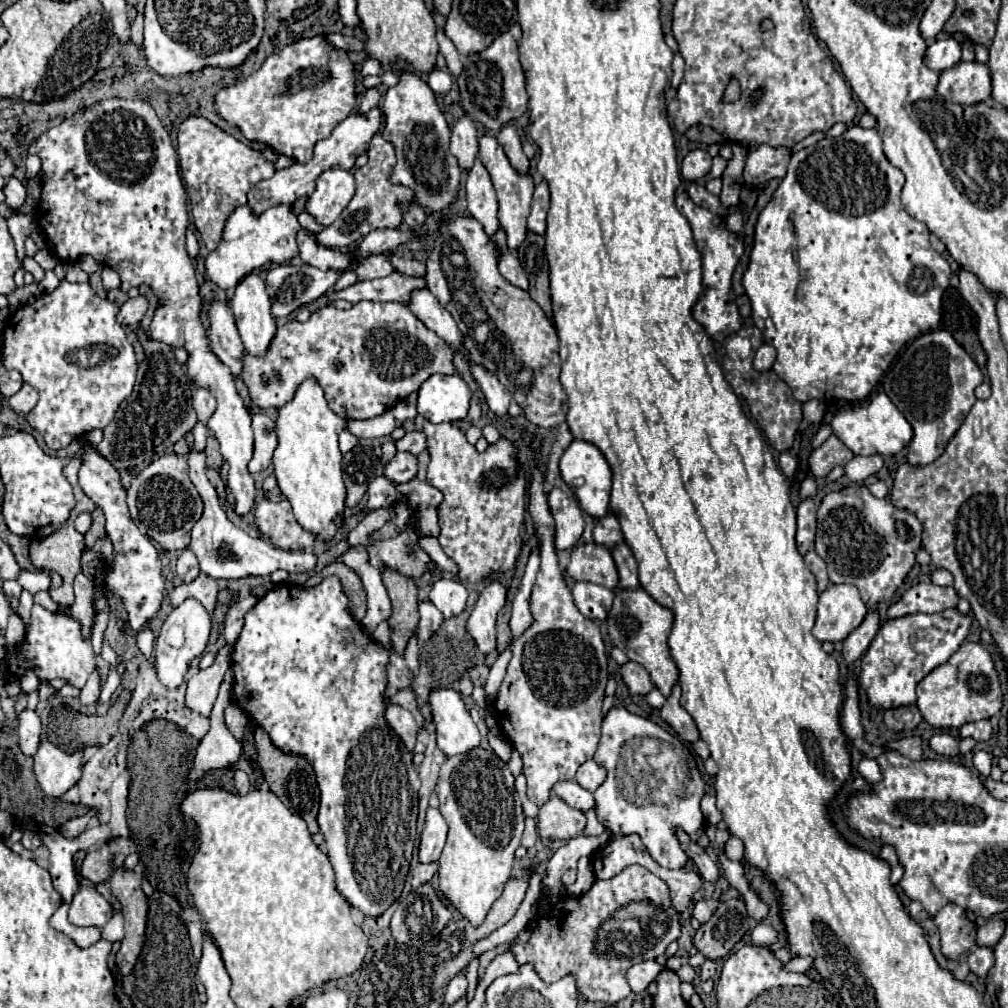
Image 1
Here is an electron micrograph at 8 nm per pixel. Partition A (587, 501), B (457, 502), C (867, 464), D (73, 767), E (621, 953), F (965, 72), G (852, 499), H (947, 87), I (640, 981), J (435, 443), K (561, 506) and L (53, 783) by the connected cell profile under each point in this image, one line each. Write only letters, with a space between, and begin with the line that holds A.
A
B J
C
D L
E
F H
G
I
K

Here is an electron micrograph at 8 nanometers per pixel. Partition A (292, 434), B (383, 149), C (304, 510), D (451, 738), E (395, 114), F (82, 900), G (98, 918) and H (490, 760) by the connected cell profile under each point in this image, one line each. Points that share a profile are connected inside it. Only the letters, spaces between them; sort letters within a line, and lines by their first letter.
A C
B
D
E
F G
H

